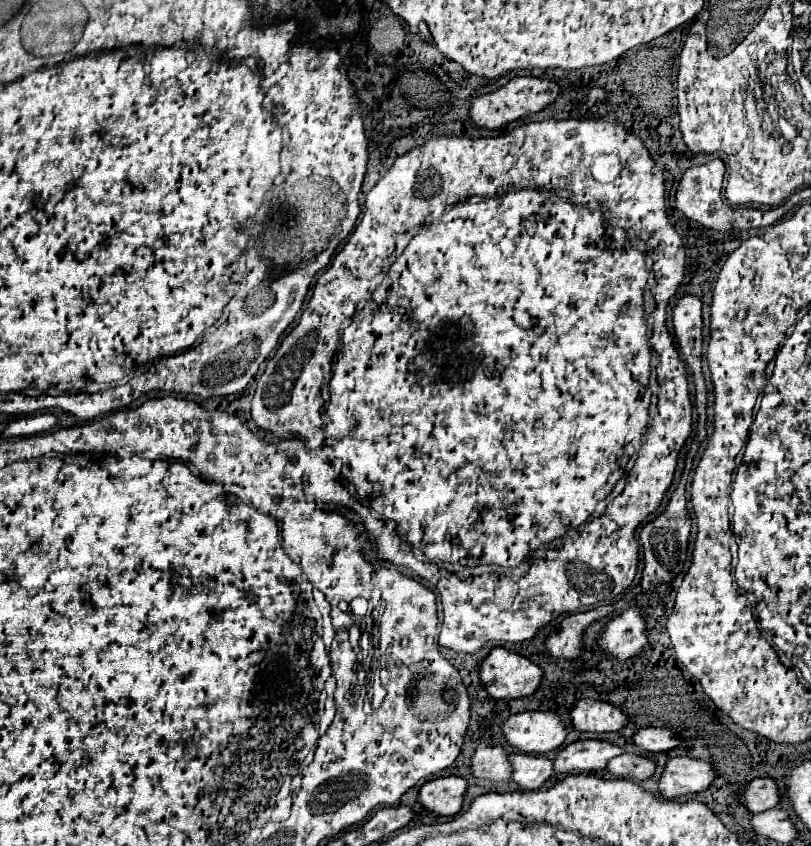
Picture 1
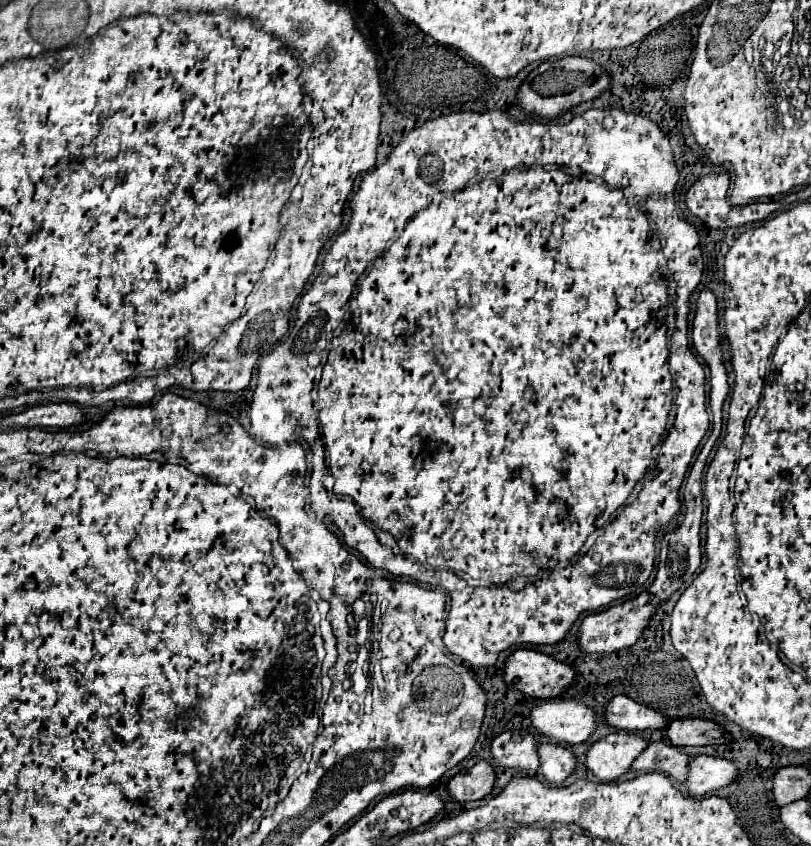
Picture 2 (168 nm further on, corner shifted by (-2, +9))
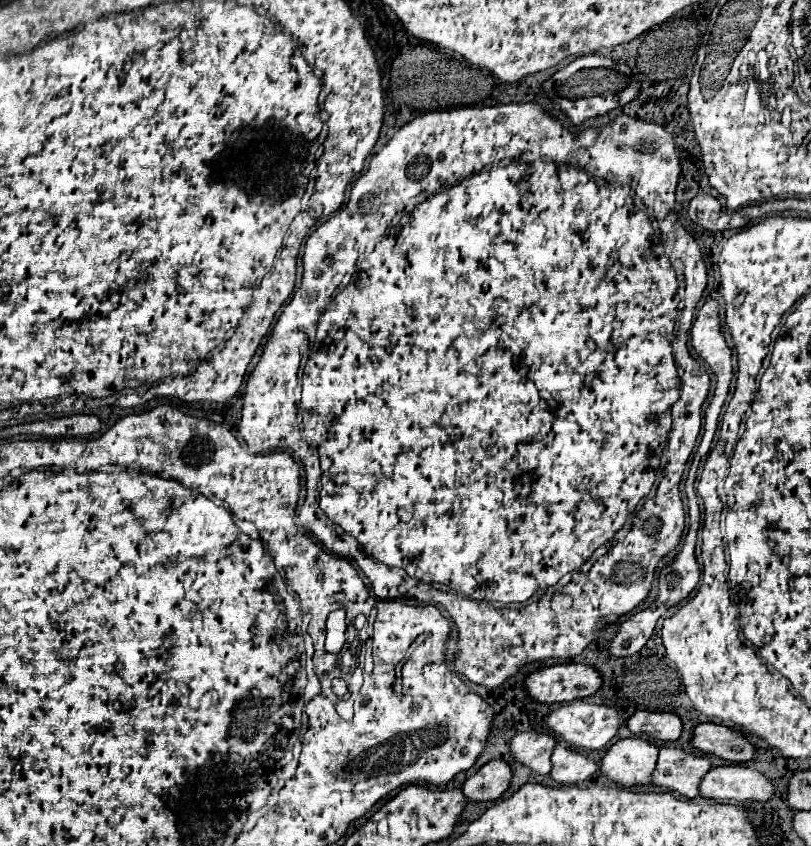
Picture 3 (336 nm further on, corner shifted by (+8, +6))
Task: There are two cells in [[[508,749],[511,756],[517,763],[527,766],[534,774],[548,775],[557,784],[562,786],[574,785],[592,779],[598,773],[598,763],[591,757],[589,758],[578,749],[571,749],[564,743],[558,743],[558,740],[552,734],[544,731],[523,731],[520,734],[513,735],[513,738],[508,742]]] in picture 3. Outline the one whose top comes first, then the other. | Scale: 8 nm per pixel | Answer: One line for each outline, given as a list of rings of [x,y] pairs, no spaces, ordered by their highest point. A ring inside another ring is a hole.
[[[523,731],[513,735],[508,742],[511,756],[517,763],[527,766],[534,774],[548,775],[551,770],[550,755],[558,740],[544,731]]]
[[[564,743],[553,747],[548,776],[562,786],[574,785],[592,779],[598,773],[598,763],[578,749]]]

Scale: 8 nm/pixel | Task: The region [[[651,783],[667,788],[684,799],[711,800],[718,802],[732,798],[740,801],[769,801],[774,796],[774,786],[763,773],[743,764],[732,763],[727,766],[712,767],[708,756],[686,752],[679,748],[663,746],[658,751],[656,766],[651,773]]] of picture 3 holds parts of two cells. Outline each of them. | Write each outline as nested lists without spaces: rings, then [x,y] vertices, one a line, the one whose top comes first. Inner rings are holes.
[[[663,746],[658,751],[651,783],[667,788],[684,799],[698,798],[698,782],[712,764],[708,756]]]
[[[743,764],[711,767],[698,782],[699,800],[769,801],[774,786],[763,773]]]

